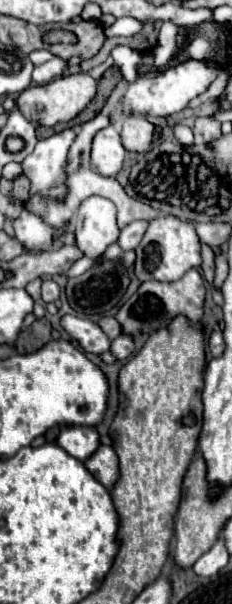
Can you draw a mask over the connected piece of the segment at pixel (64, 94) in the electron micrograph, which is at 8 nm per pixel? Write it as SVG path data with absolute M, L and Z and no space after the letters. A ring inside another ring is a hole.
M80 72L80 74L68 74L68 76L62 76L62 78L56 78L44 86L30 86L26 88L16 104L18 104L18 110L34 124L42 124L42 126L54 126L56 122L70 122L74 116L78 116L86 104L94 98L96 94L96 80L86 74L86 72Z

